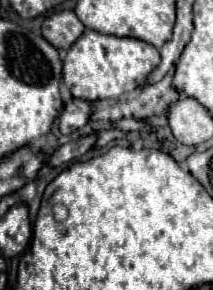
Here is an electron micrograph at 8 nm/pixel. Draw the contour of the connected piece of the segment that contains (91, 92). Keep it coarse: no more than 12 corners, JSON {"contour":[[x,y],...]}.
{"contour":[[86,30],[64,58],[74,98],[118,100],[160,64],[138,38]]}

